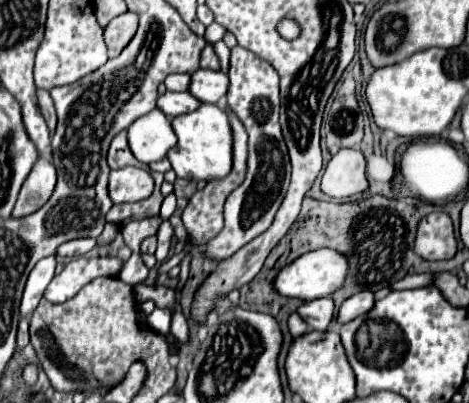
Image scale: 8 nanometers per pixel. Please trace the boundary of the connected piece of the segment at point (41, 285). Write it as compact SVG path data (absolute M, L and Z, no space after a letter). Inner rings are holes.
M44 257L40 259L34 269L30 271L26 289L24 289L24 297L22 297L22 305L20 305L20 313L22 315L32 315L32 311L38 307L48 283L54 277L54 269L56 269L56 257Z

